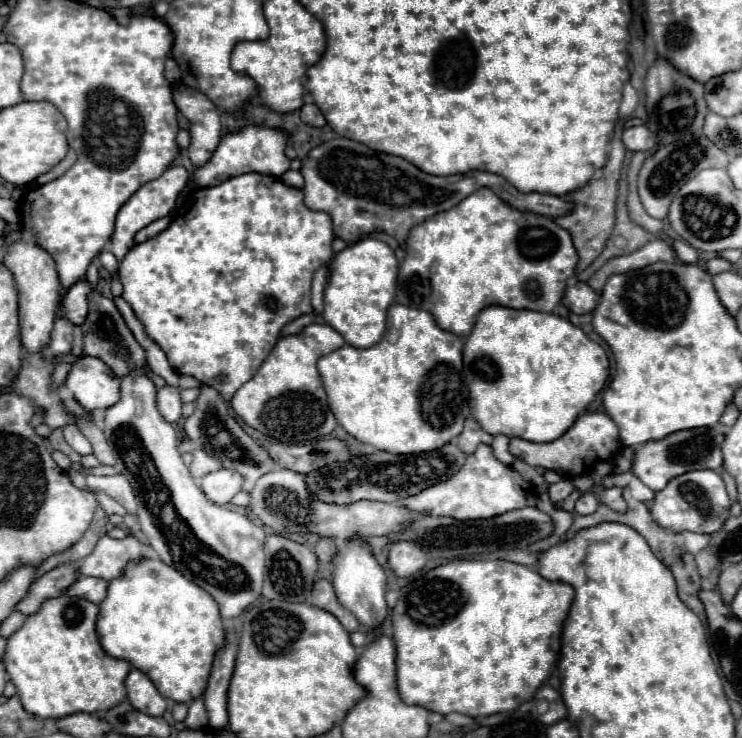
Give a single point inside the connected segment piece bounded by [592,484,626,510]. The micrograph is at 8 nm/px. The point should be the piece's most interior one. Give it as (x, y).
(613, 497)

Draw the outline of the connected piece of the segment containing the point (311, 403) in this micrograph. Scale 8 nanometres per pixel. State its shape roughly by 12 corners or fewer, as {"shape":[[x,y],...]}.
{"shape":[[328,324],[280,338],[230,398],[284,444],[332,434],[316,362],[344,346]]}

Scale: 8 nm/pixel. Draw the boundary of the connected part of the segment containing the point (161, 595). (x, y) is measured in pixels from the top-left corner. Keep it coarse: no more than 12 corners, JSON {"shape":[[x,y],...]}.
{"shape":[[158,558],[108,582],[96,632],[174,702],[202,696],[218,604]]}

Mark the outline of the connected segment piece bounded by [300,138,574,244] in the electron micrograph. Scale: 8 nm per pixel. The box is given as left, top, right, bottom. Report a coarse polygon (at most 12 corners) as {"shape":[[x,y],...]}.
{"shape":[[332,138],[302,160],[306,206],[348,244],[414,226],[492,188],[550,218],[574,206],[490,172],[432,176]]}

